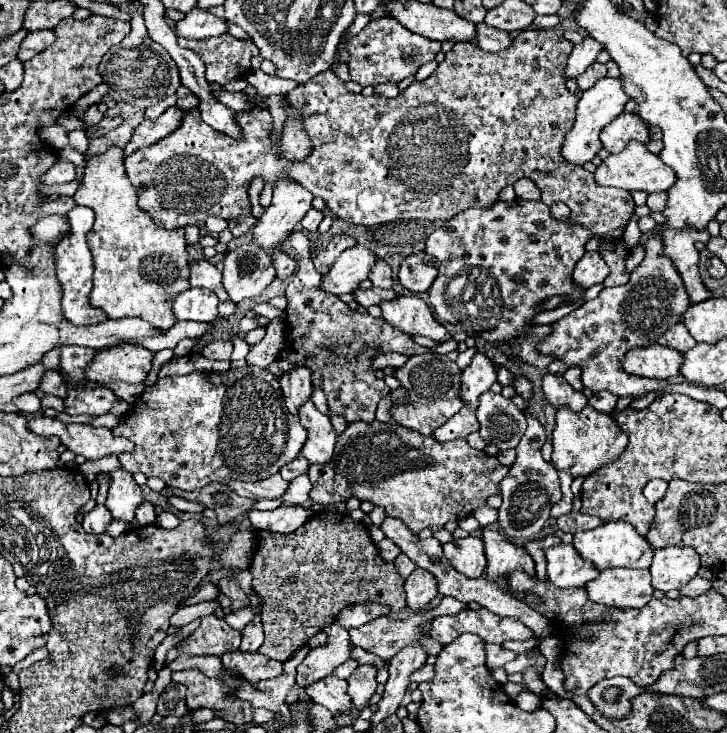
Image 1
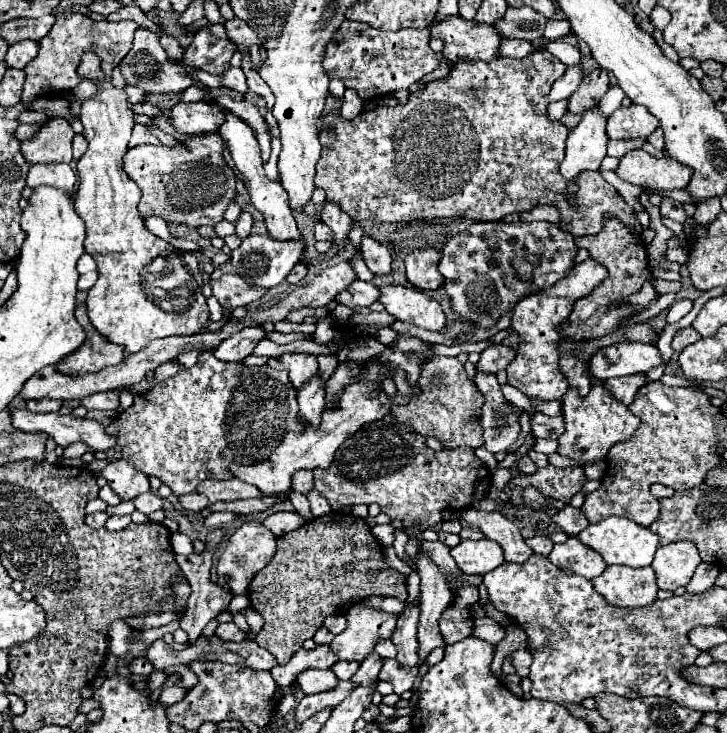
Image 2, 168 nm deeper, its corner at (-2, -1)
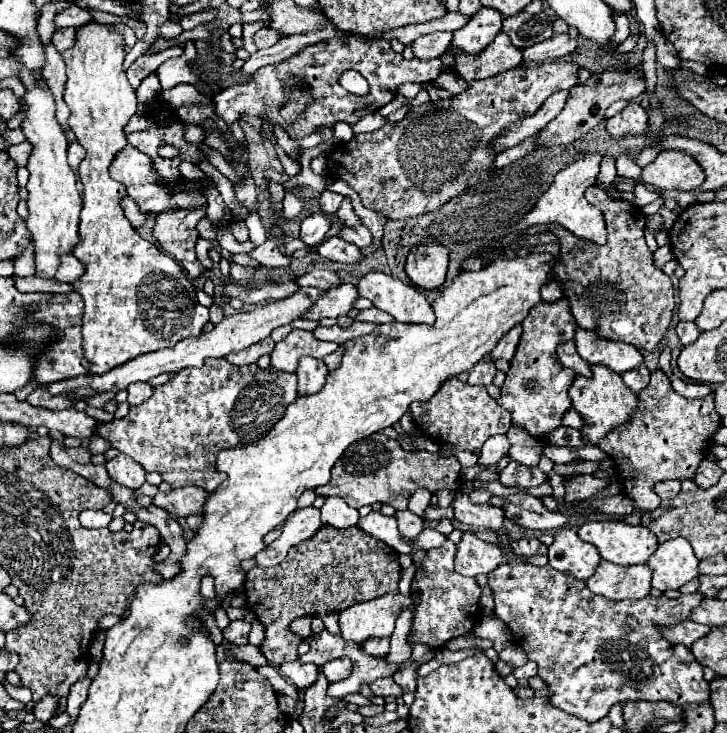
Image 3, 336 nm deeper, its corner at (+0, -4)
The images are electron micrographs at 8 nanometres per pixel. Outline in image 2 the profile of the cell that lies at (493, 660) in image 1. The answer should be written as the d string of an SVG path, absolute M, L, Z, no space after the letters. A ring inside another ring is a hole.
M516 650L516 652L512 654L512 664L514 664L514 668L516 668L516 672L518 672L520 678L528 676L530 664L532 664L530 652L528 652L528 650Z

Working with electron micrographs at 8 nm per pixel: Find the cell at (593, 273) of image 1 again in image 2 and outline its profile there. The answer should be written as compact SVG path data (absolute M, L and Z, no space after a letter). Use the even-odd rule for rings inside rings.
M588 258L582 264L576 264L570 270L570 274L564 276L560 282L556 282L552 288L540 290L538 294L528 296L514 306L512 328L518 332L520 344L518 344L518 354L514 362L506 368L510 386L518 388L528 398L536 398L544 402L562 400L562 396L568 392L570 386L566 376L560 370L560 342L564 340L564 334L560 328L568 322L574 302L590 294L606 276L608 276L608 270L604 270L604 266Z

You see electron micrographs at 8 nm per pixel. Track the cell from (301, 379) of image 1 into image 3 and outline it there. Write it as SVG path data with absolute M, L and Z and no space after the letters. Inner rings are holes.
M292 329L292 333L286 339L282 339L280 343L276 343L274 351L270 353L270 357L272 357L272 369L294 373L296 367L298 367L298 361L302 357L322 359L328 353L334 353L336 349L338 349L336 343L318 341L308 331Z

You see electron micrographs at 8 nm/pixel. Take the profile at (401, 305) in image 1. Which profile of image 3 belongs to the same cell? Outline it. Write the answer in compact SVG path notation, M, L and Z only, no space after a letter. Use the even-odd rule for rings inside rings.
M368 273L360 279L358 283L358 293L366 299L370 299L374 303L374 307L390 313L396 321L400 323L426 323L426 325L434 325L436 317L432 311L432 305L426 301L426 297L412 285L402 283L400 279L394 279L386 273Z

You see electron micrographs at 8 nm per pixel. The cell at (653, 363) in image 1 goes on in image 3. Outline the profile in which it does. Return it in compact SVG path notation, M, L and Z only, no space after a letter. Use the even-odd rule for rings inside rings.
M576 329L574 341L576 341L578 353L590 365L604 365L618 375L622 375L630 369L638 369L638 365L644 363L642 353L634 345L602 339L584 329Z

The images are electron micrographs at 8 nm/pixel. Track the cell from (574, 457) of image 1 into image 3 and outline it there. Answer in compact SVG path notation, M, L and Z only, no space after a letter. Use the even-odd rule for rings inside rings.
M602 365L592 367L590 379L576 377L568 393L572 399L572 407L578 411L578 415L584 421L584 425L580 427L584 445L598 445L602 441L602 437L606 437L606 433L626 425L632 419L634 407L638 405L636 395L622 383L622 377L610 369L604 369Z

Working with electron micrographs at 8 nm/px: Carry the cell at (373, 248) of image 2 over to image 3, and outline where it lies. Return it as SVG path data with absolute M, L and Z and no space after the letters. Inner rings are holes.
M358 225L358 227L354 227L354 229L344 227L340 235L344 237L344 241L354 243L354 245L358 245L360 249L364 249L364 247L372 245L372 233L370 233L370 231L368 231L364 225Z

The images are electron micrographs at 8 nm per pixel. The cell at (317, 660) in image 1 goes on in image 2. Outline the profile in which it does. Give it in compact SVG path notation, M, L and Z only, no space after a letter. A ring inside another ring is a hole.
M362 602L354 604L346 612L348 628L332 640L330 648L338 654L340 660L362 662L374 650L378 640L386 640L392 636L396 618L396 614L382 612L380 608Z

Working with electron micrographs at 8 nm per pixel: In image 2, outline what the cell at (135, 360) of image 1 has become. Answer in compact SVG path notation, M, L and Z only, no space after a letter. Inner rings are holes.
M78 302L76 304L76 312L74 312L78 324L82 326L82 330L86 332L86 340L84 344L68 354L66 358L62 358L56 364L56 370L62 374L70 374L70 376L80 376L80 374L88 374L88 372L100 372L106 366L112 364L120 364L126 356L122 346L110 344L106 342L100 334L96 334L90 318L86 316L86 304Z

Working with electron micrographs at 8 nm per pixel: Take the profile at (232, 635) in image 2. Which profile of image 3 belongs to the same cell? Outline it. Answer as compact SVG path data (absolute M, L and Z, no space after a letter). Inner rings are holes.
M232 621L224 631L224 639L228 643L234 643L234 645L246 645L248 643L248 633L250 633L250 623L246 621Z

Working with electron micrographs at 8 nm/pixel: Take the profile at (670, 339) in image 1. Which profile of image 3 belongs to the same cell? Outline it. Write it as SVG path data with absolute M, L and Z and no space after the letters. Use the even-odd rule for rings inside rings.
M678 323L676 327L676 333L678 333L678 339L682 345L690 345L692 341L696 341L700 337L700 331L696 327L696 323Z

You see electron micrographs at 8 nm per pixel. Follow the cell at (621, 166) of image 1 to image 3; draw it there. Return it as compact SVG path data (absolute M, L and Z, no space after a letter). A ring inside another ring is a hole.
M662 151L650 165L642 169L640 181L660 189L692 191L704 181L704 173L700 165L686 153Z

